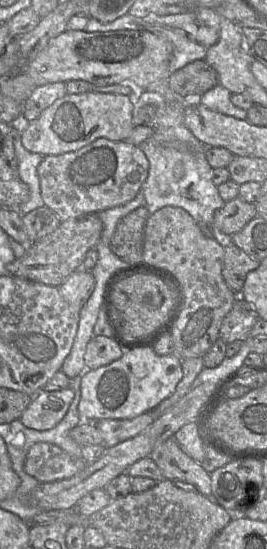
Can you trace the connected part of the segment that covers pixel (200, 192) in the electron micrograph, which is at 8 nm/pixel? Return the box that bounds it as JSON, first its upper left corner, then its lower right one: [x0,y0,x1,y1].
[132,90,234,247]

